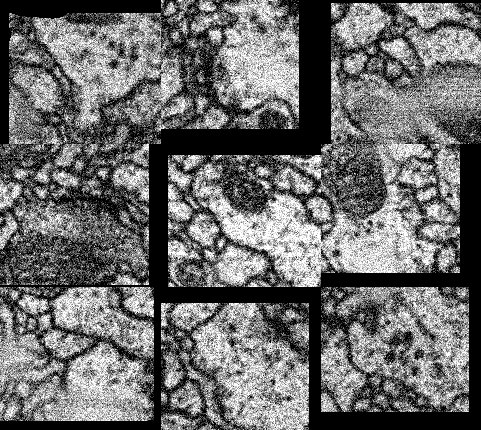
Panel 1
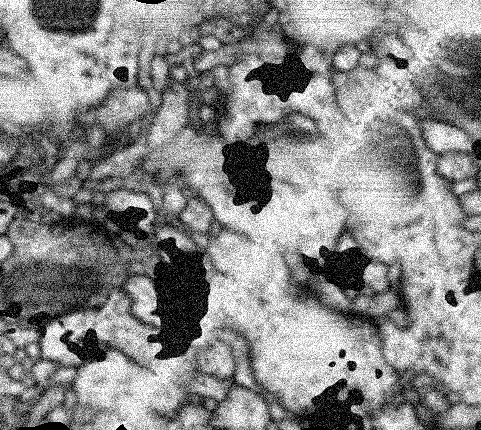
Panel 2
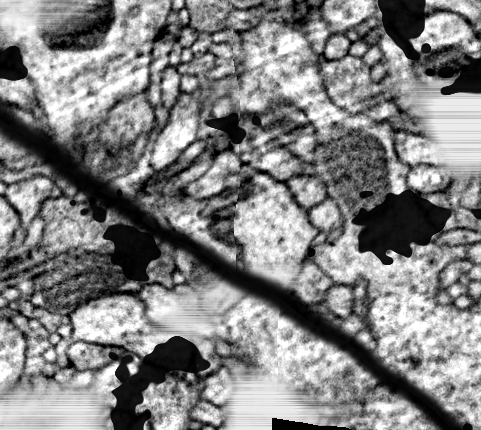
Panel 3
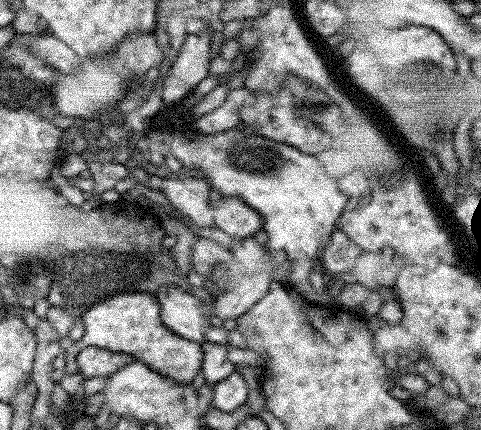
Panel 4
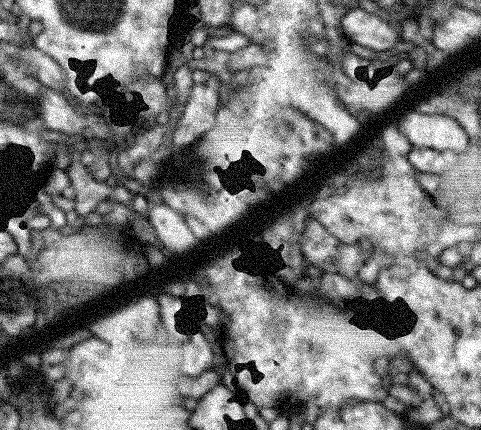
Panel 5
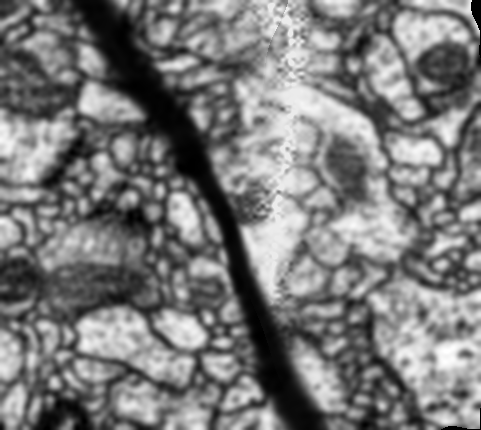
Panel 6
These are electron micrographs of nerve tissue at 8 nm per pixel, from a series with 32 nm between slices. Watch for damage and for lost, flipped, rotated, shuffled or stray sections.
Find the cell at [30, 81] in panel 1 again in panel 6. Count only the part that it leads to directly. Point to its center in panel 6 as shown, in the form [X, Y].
[94, 101]

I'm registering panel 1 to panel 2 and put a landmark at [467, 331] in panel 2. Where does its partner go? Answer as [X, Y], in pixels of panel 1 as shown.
[436, 334]

